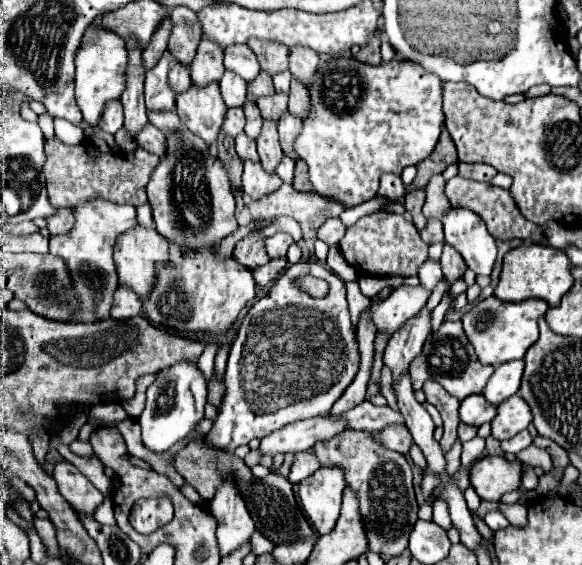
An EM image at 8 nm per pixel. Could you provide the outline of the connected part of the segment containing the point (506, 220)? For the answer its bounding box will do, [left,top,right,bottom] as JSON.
[445,176,543,242]

